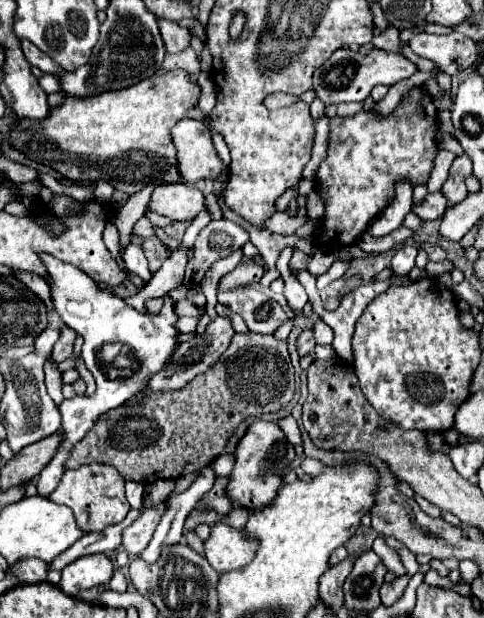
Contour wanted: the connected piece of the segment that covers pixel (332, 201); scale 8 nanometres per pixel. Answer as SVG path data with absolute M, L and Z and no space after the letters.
M417 86L405 93L399 105L385 117L377 115L375 109L361 109L353 117L333 117L329 121L329 149L327 157L321 161L315 179L321 199L325 201L325 213L323 213L323 227L319 227L319 233L315 237L317 245L325 251L335 249L335 245L351 245L361 233L367 231L371 219L381 213L385 207L389 207L395 199L395 183L397 181L409 181L413 187L427 183L431 169L435 165L435 155L439 151L437 147L437 107L433 105L431 95L423 88Z

